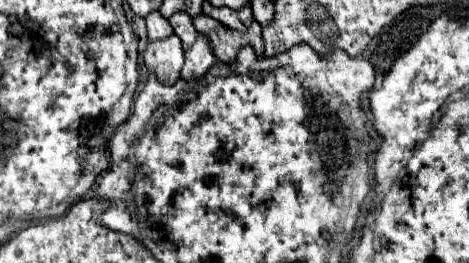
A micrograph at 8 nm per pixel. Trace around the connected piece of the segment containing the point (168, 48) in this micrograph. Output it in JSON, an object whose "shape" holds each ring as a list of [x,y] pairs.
{"shape":[[[172,34],[166,40],[150,42],[144,52],[144,64],[162,84],[176,84],[184,64],[184,52],[182,44],[178,42],[178,36]]]}

